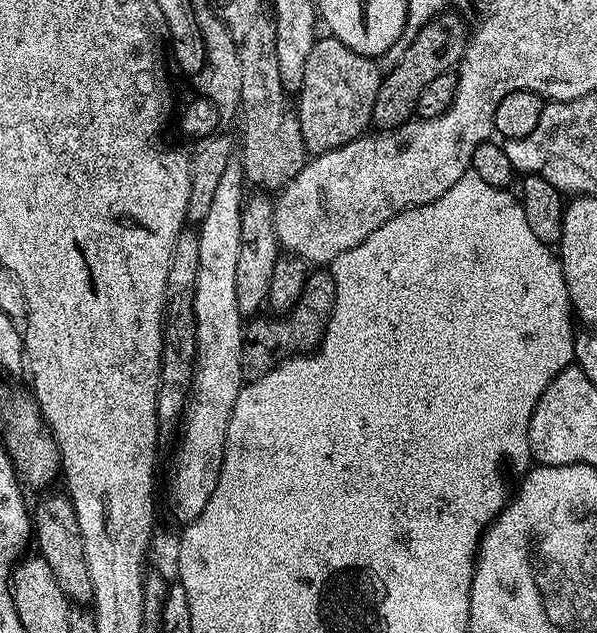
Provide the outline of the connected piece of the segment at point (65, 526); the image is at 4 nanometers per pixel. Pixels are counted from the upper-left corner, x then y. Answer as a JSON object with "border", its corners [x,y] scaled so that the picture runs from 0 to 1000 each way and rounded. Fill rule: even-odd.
{"border":[[[79,776],[75,780],[70,780],[79,780],[79,784],[67,785],[64,798],[55,798],[54,803],[54,840],[60,848],[62,877],[70,878],[74,888],[80,888],[80,894],[87,894],[87,908],[94,912],[101,932],[107,932],[112,945],[131,957],[149,956],[157,945],[154,938],[154,907],[147,907],[147,888],[141,875],[141,856],[134,850],[134,825],[127,825],[124,796],[117,791],[117,785],[109,776],[82,777]]]}

